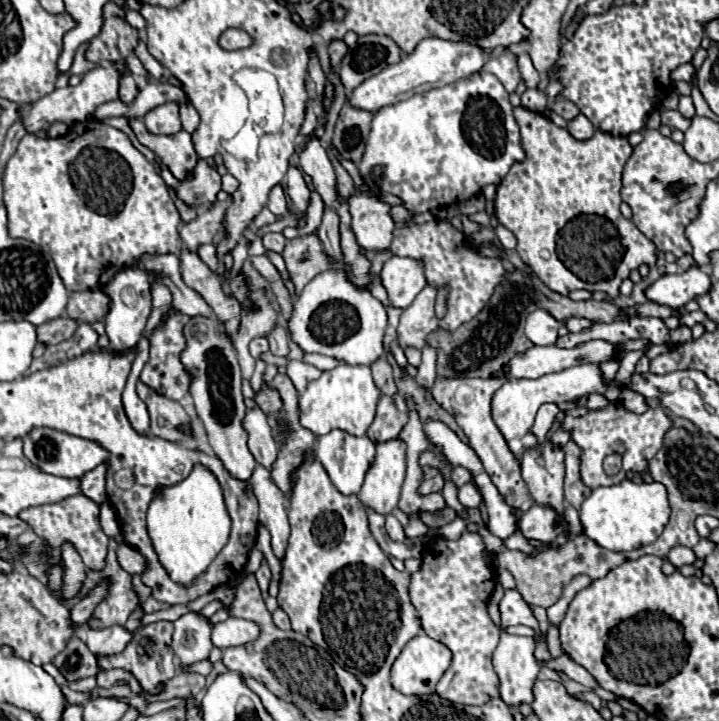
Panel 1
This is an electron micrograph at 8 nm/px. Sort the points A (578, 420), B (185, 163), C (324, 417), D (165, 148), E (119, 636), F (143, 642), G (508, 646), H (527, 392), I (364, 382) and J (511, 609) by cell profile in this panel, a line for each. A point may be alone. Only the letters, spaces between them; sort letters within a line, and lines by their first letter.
A
B D
C I
E
F
G
H
J

